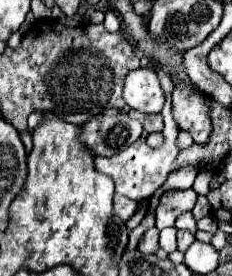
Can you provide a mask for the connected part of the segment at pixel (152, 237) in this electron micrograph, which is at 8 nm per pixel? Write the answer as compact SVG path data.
M156 227L148 229L148 231L142 235L142 239L140 239L140 243L138 243L138 251L140 251L140 253L156 253L156 251L158 251L158 229L156 229Z

